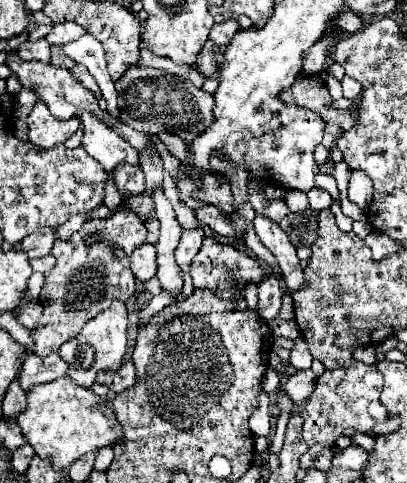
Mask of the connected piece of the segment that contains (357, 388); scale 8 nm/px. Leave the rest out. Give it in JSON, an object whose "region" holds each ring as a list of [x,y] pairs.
{"region":[[[352,362],[348,368],[334,368],[326,370],[318,380],[316,388],[310,394],[306,408],[298,410],[298,406],[282,392],[278,398],[276,408],[278,410],[296,410],[304,414],[304,440],[306,444],[314,446],[320,444],[324,448],[334,448],[338,436],[344,432],[370,432],[372,426],[384,422],[388,418],[382,402],[380,402],[380,390],[382,390],[382,378],[376,366],[366,366],[362,362]]]}

